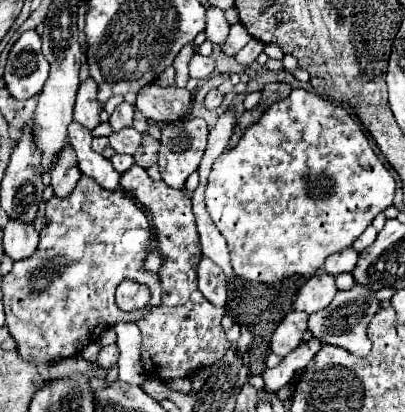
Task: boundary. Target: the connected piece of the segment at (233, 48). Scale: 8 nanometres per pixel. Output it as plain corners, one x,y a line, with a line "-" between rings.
237,22
237,24
233,24
231,26
231,32
229,32
229,40
225,42
225,46
223,46
223,52
225,54
229,54
229,56
233,56
233,54
237,54
247,42
251,40
251,36
245,32
245,28
243,28
243,24
241,22

